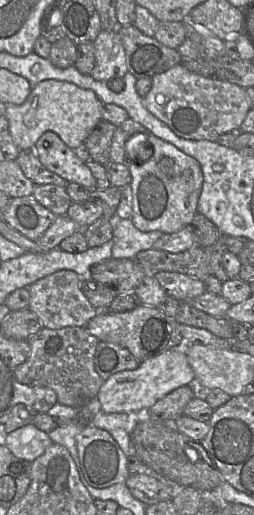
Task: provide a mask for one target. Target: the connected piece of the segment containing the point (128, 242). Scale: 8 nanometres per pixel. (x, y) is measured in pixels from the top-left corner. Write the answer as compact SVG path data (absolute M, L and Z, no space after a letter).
M116 218L113 221L112 257L133 259L140 251L153 248L154 243L162 235L160 231L140 231L131 219Z

